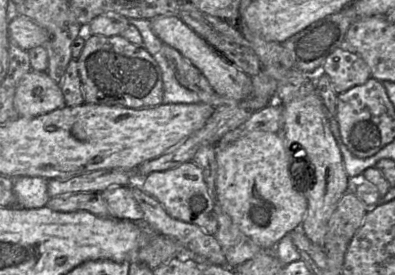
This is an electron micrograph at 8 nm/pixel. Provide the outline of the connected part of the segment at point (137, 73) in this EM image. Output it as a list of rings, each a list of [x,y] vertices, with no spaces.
[[[87,31],[85,35],[85,45],[78,58],[84,103],[132,109],[163,104],[161,69],[144,46],[134,45],[121,35],[92,35]]]

